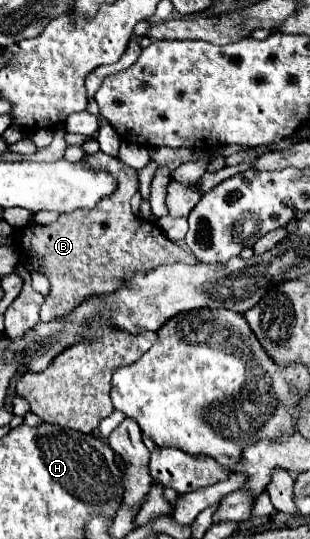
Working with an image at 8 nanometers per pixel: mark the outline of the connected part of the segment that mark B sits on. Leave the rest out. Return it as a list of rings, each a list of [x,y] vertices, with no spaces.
[[[104,152],[84,158],[98,170],[108,170],[118,178],[118,188],[112,198],[104,198],[100,206],[92,210],[76,210],[60,214],[50,226],[30,226],[26,232],[26,252],[38,254],[44,262],[44,276],[52,284],[52,294],[46,296],[40,320],[50,322],[54,318],[70,314],[82,300],[94,294],[110,294],[122,288],[134,274],[144,274],[162,264],[196,264],[190,252],[168,240],[156,224],[140,220],[130,210],[130,198],[138,192],[138,170],[126,166],[122,160]]]

